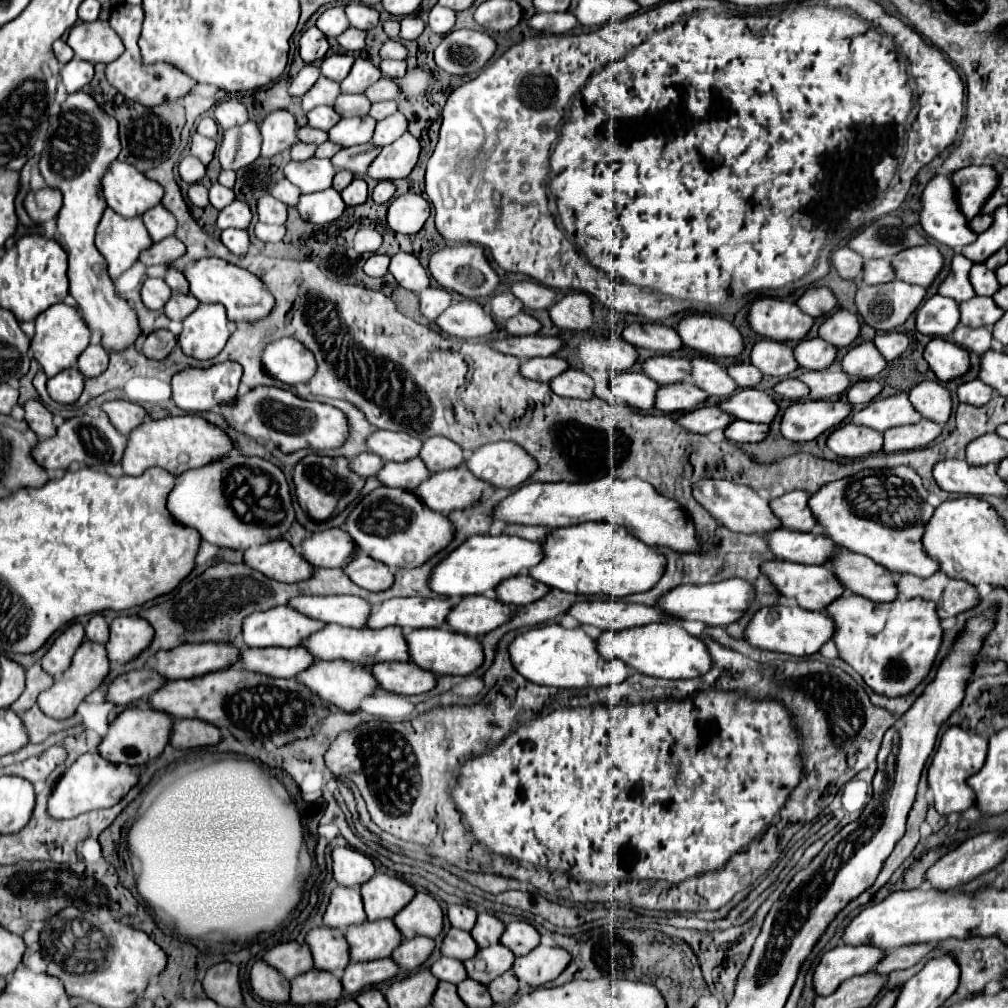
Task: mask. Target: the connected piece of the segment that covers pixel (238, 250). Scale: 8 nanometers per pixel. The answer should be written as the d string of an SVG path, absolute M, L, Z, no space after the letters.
M224 229L222 231L222 243L234 253L234 255L244 255L250 247L248 233L242 229Z

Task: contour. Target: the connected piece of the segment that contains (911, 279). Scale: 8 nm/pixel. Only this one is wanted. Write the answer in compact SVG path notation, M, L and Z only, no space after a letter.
M920 245L920 247L910 247L892 257L892 267L894 275L898 281L904 283L914 283L928 287L934 277L940 273L944 261L936 245Z

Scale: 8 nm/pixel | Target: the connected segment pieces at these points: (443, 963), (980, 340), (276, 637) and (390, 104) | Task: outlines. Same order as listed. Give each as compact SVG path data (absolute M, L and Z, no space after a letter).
M444 955L430 967L430 971L438 981L460 983L462 979L466 979L466 969L464 969L462 961L452 959L452 957L444 957Z
M958 325L952 333L952 341L968 351L974 351L974 353L982 353L982 351L988 351L990 349L990 341L992 341L992 333L988 327L966 327L966 325Z
M288 605L258 611L242 621L242 641L248 647L298 647L302 635L310 635L324 623L314 621Z
M380 101L380 103L372 103L372 107L370 107L370 117L374 117L376 121L380 121L380 119L384 119L384 117L388 117L388 115L392 115L394 111L398 109L398 105L396 105L396 101Z

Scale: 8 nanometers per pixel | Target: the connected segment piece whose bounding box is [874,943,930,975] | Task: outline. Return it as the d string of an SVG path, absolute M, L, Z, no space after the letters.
M928 943L898 947L894 951L888 951L874 971L878 975L888 975L888 973L892 973L896 969L908 969L908 967L916 965L928 951L930 951L930 945Z

